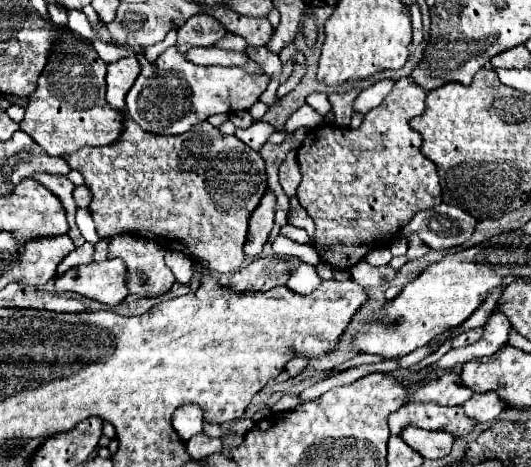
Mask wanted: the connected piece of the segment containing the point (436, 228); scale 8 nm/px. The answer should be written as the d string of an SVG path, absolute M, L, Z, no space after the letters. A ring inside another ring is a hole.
M440 204L430 210L422 210L412 218L408 226L402 228L402 236L418 234L424 244L434 250L446 250L452 246L462 246L474 234L478 220L458 206Z

